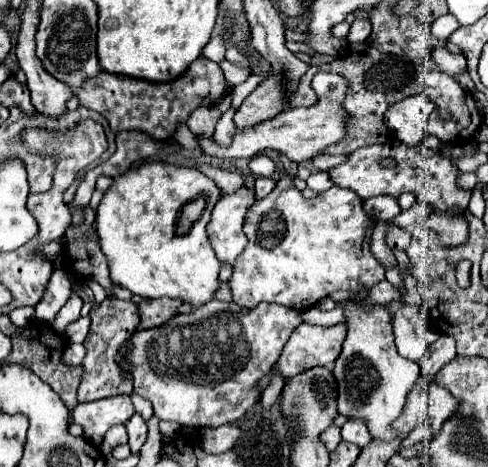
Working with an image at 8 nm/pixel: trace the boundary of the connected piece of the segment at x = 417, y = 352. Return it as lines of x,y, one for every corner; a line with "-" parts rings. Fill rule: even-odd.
407,305
400,308
403,310
398,309
393,316
393,330
397,352
403,358
413,360
413,362
417,362
425,354
425,348
427,348
427,342
419,340
415,336
415,322
419,318
417,308
414,305

